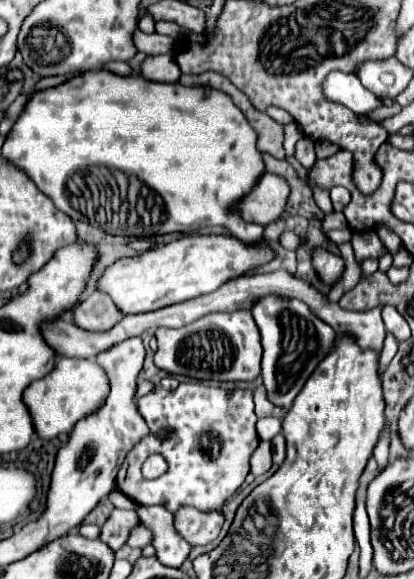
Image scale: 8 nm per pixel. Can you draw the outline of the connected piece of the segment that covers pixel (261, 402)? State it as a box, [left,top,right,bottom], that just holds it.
[254,386,286,418]

